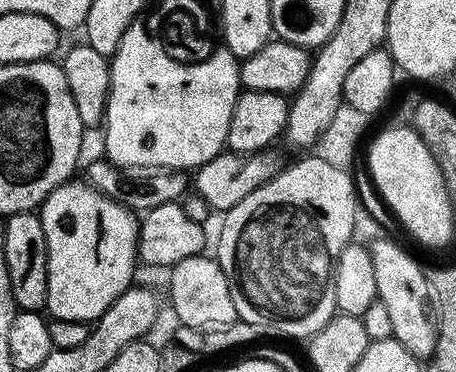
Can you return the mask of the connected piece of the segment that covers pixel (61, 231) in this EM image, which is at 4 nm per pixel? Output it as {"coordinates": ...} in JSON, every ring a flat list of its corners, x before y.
{"coordinates":[[73,178,55,188,38,209,48,247,46,312,52,320,95,322,127,288,133,287,140,220,132,209,80,180]]}

